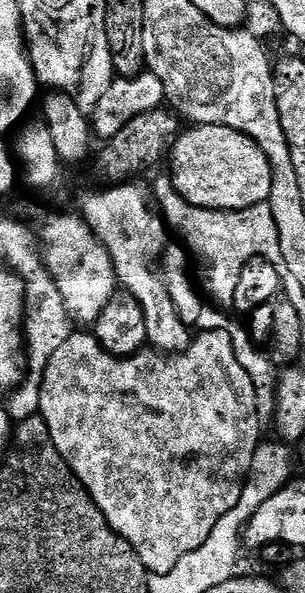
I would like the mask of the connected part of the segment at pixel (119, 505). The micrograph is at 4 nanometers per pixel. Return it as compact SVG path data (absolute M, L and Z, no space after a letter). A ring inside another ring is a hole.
M229 330L206 331L203 335L195 334L187 351L173 357L167 357L153 349L143 349L129 359L117 359L114 355L109 355L99 344L93 334L73 333L68 337L68 341L57 349L48 361L48 369L44 369L42 374L42 388L40 389L40 414L44 422L48 425L48 433L56 445L56 449L64 457L64 461L74 471L88 493L96 501L96 505L104 513L108 525L124 541L136 549L140 561L145 565L147 572L155 575L168 573L180 561L180 557L188 557L196 549L208 541L208 533L216 529L216 521L240 501L242 484L246 482L246 476L250 474L252 457L256 453L262 435L263 416L258 413L258 398L252 377L240 365L236 357L234 342L230 340Z

